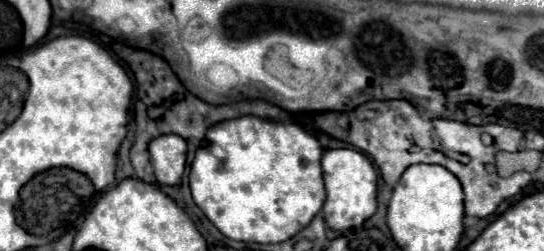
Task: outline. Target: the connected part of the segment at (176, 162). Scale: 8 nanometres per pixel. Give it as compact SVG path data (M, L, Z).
M165 134L151 140L147 150L155 170L155 178L161 184L179 184L187 162L185 140L177 134Z

